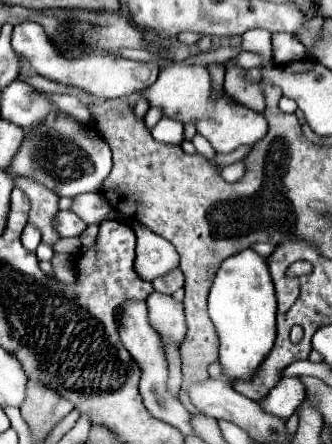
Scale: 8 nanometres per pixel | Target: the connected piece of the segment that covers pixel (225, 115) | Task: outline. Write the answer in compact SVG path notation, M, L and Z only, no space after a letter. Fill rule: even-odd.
M173 63L165 67L159 73L157 83L141 91L141 95L149 99L151 107L163 107L167 117L173 117L183 123L197 119L197 133L203 135L217 153L231 153L239 145L253 146L265 137L268 124L263 113L247 109L245 105L231 103L227 93L221 95L219 99L211 99L211 93L213 93L213 87L209 79L209 71L205 67L181 65L181 63Z

